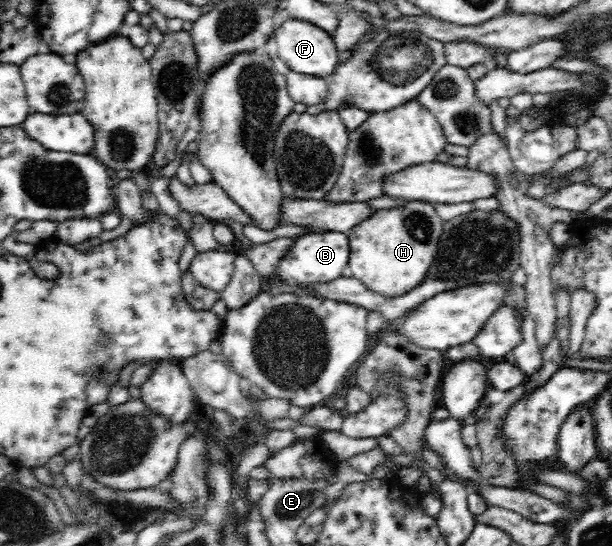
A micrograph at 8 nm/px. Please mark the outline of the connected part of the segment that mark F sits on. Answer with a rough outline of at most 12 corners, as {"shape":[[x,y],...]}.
{"shape":[[306,20],[273,32],[274,56],[328,79],[339,63],[332,36]]}

